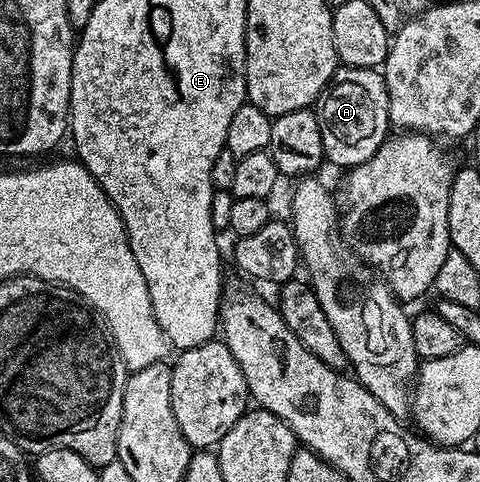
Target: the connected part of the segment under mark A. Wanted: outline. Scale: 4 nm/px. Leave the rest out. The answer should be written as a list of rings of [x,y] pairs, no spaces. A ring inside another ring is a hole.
[[[341,66],[317,97],[315,113],[323,136],[325,157],[331,163],[352,168],[371,160],[378,148],[390,137],[389,93],[380,69]]]

